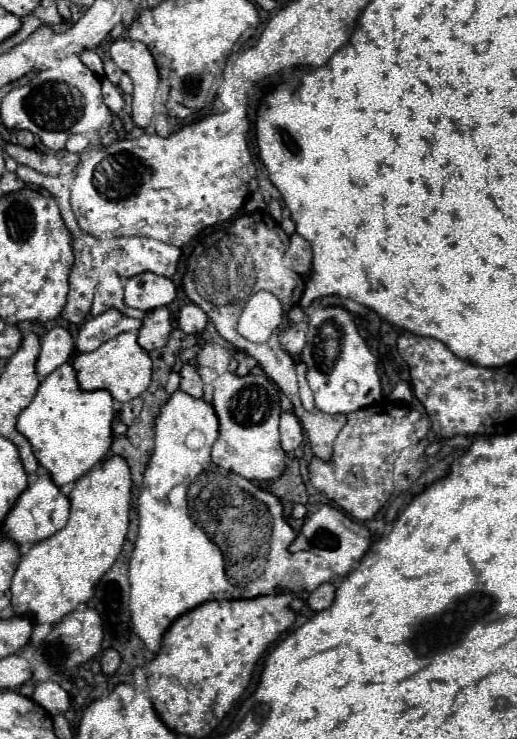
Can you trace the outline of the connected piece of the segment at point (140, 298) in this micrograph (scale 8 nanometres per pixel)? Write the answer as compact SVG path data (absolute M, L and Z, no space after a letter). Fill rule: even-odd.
M143 272L139 276L123 280L125 302L139 310L153 310L167 306L175 300L175 284L169 278L157 276L153 272Z

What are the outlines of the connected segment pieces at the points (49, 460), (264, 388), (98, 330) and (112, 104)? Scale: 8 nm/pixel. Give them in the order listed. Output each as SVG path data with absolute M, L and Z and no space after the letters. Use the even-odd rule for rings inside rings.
M65 362L57 370L53 370L39 386L33 402L19 414L17 430L31 442L33 454L37 456L39 464L51 474L57 486L67 482L75 482L87 470L93 468L109 450L111 446L111 422L113 422L113 398L107 390L83 390L75 378L75 368Z
M223 372L213 380L213 408L219 416L221 434L211 448L211 460L247 480L275 480L285 468L285 452L279 446L279 396L267 376L237 376Z
M111 308L105 314L89 318L81 326L75 338L75 348L77 352L91 352L93 348L99 348L105 340L111 340L121 332L137 332L139 326L141 326L139 320L127 318L119 310Z
M103 78L103 84L101 84L101 90L103 90L103 100L105 100L105 106L117 114L121 108L123 108L123 96L119 92L119 88L115 84L111 84L107 78Z

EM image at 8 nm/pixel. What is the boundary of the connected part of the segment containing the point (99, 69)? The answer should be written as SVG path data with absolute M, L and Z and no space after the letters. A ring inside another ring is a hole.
M83 50L83 52L81 52L81 60L83 60L83 64L85 64L93 74L103 76L103 60L97 56L95 50Z

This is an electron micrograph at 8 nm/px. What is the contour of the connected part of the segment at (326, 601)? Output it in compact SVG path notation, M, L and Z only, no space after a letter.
M325 582L325 584L321 584L317 590L313 590L311 594L309 594L309 598L307 598L307 606L311 608L311 610L325 610L325 608L329 608L331 604L333 604L333 598L335 598L335 586L331 584L331 582Z

